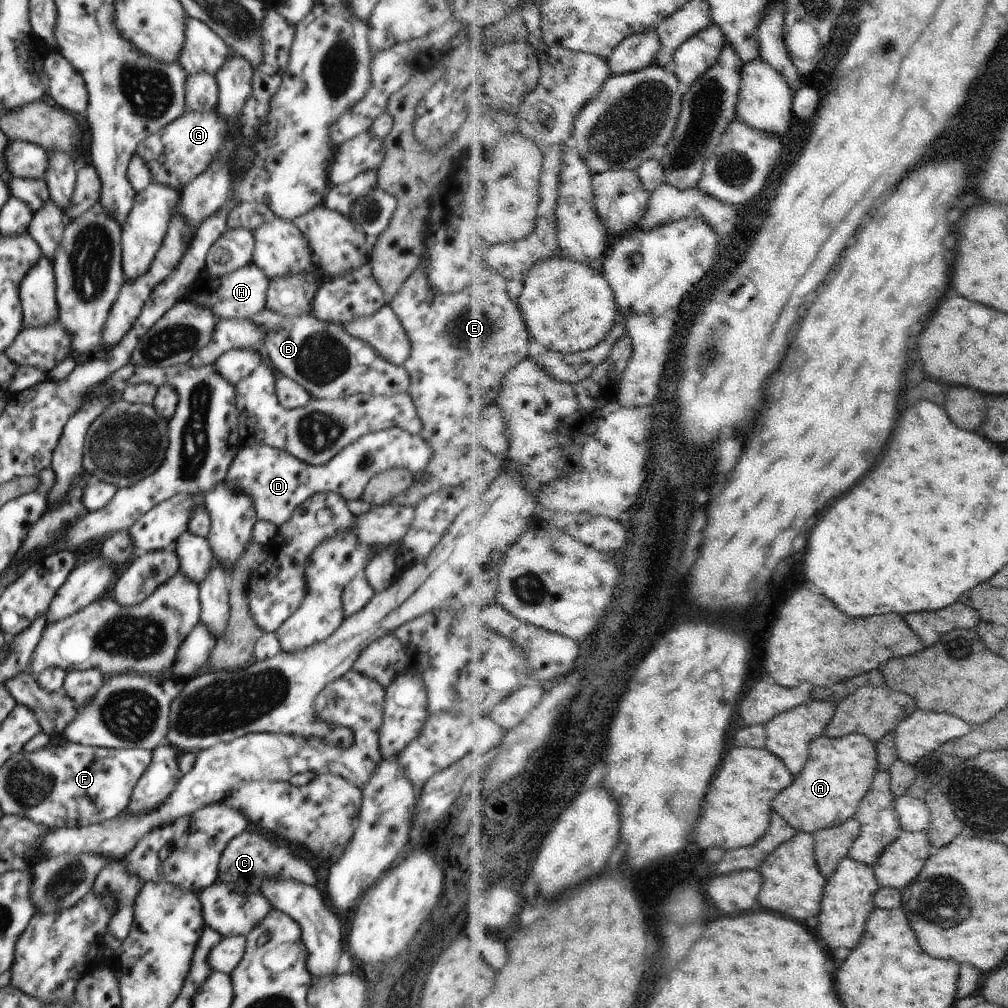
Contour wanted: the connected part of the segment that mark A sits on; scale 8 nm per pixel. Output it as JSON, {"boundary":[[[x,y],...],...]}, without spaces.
{"boundary":[[[854,733],[841,739],[828,735],[818,737],[811,745],[809,764],[805,771],[797,776],[792,787],[788,787],[774,800],[773,807],[800,832],[817,834],[824,829],[836,828],[850,819],[854,819],[858,811],[861,810],[861,804],[865,802],[866,796],[873,790],[880,766],[879,748],[864,733]]]}

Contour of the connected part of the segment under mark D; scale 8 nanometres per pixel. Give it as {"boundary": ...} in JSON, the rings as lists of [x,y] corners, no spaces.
{"boundary":[[[388,428],[365,436],[344,446],[327,464],[310,465],[296,459],[288,452],[270,446],[250,446],[242,448],[224,478],[226,486],[234,486],[240,494],[246,494],[254,500],[257,520],[267,520],[274,526],[280,526],[290,520],[292,512],[305,503],[313,494],[336,492],[344,500],[359,500],[366,484],[374,476],[390,468],[406,468],[416,480],[426,480],[432,456],[430,444],[421,435],[410,434],[402,428]]]}

